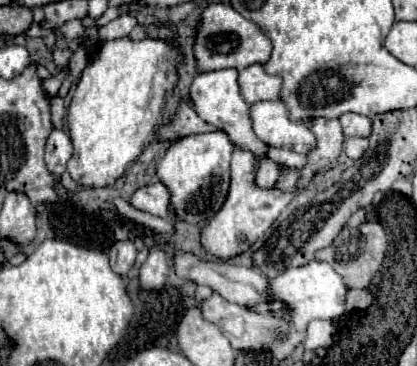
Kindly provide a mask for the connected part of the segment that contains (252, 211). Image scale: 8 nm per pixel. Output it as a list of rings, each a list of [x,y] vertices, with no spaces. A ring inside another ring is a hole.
[[[234,149],[228,197],[226,197],[224,205],[220,207],[220,211],[202,227],[202,233],[200,233],[202,249],[216,259],[228,261],[228,259],[248,251],[272,227],[272,223],[282,213],[282,209],[298,195],[298,191],[282,193],[276,189],[260,189],[254,183],[256,169],[252,167],[252,163],[254,163],[254,155],[250,151]]]

